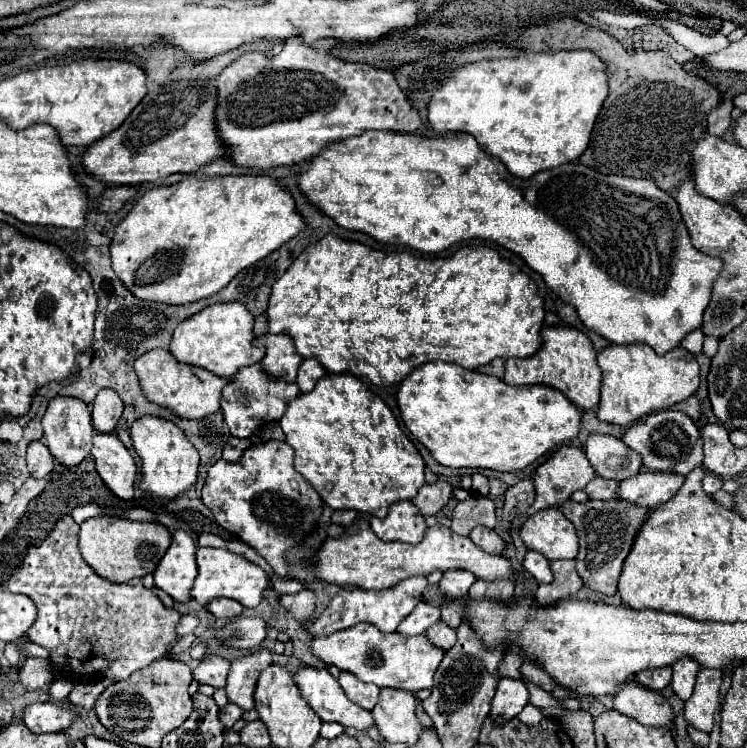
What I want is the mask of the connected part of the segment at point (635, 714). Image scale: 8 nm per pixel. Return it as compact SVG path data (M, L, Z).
M627 678L621 690L613 694L613 710L639 720L645 726L671 726L673 710L659 690L641 686L635 678Z

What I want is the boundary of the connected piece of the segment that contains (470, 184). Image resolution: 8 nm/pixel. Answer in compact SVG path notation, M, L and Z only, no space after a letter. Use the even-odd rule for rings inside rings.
M369 130L357 138L347 138L337 144L331 144L321 156L311 158L311 168L299 176L299 188L307 194L307 198L319 206L327 216L331 216L335 222L343 224L347 230L359 230L369 236L373 236L377 242L383 244L399 244L409 246L417 252L425 254L439 254L447 248L451 248L455 242L463 240L491 240L515 254L519 254L535 272L539 272L545 280L545 284L567 304L575 306L579 318L583 324L593 330L595 334L607 338L613 344L649 344L657 354L665 354L667 350L681 344L685 334L699 328L703 322L703 312L711 302L713 284L717 280L717 274L723 268L723 262L719 258L707 256L699 252L691 244L691 236L683 224L679 206L669 192L663 192L653 184L653 180L637 180L629 176L605 176L599 172L593 172L593 168L585 168L581 162L569 162L553 170L537 172L531 178L523 180L505 170L505 166L483 152L475 138L471 134L441 134L441 136L425 136L425 134L405 134L405 132L393 132L393 130Z

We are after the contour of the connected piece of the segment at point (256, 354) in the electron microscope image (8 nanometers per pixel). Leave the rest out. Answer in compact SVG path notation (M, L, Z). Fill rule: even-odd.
M241 302L229 304L213 304L199 314L193 314L189 320L181 322L169 346L169 352L177 362L205 368L225 380L231 380L241 368L253 366L261 360L265 350L261 346L253 346L253 316Z

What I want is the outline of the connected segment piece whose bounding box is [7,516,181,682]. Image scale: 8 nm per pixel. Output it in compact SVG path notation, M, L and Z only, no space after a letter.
M63 516L41 544L27 550L21 568L9 578L7 588L11 592L27 594L37 604L39 616L29 628L27 638L49 650L49 662L53 666L67 672L67 676L83 676L83 682L105 678L111 682L127 680L127 676L135 670L141 670L159 658L171 656L171 648L179 640L175 628L181 620L181 614L175 608L165 608L163 602L143 586L141 578L115 584L95 576L77 552L77 532L79 524L71 516Z

